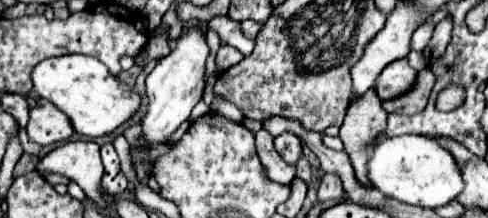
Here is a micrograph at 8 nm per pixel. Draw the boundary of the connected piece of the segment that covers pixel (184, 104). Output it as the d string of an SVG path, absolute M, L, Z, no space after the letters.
M190 25L176 41L176 47L168 57L160 59L152 73L146 77L148 113L142 121L142 135L146 141L164 141L170 137L188 117L196 103L202 99L206 87L206 61L210 57L210 47L206 43L204 29L200 25Z

